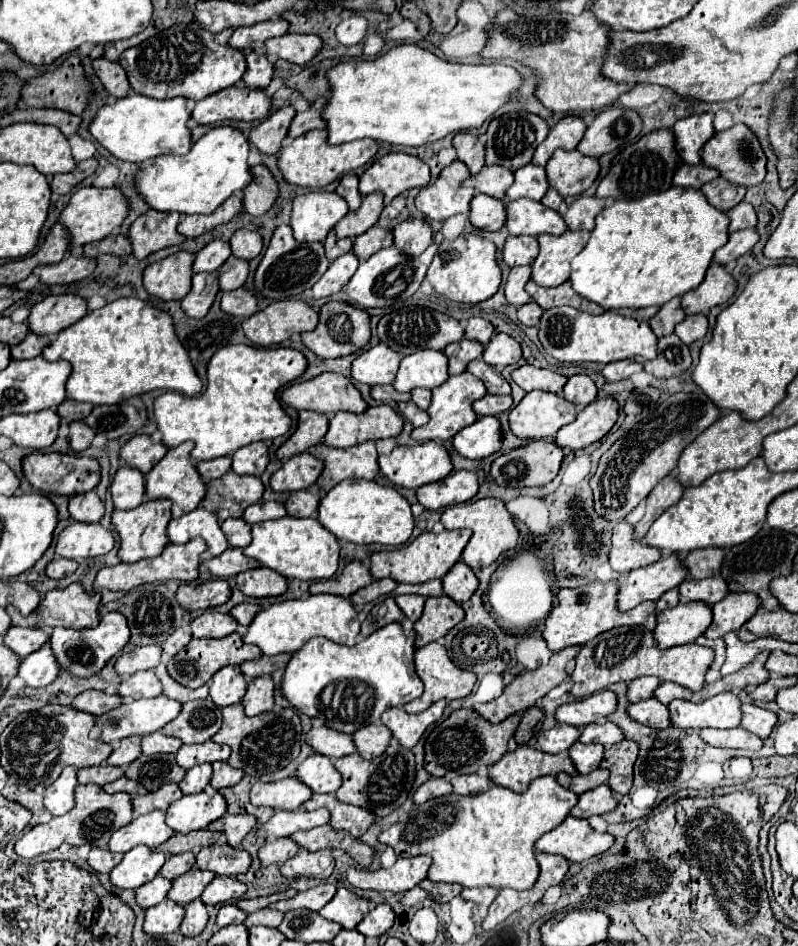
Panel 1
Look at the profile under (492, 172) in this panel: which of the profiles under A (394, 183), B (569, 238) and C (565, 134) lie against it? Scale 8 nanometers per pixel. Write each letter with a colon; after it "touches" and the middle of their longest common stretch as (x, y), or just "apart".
A: apart
B: apart
C: apart

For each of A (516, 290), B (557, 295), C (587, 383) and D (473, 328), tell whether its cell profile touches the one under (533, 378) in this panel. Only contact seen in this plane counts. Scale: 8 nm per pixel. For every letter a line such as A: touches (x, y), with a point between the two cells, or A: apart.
A: apart
B: apart
C: touches (565, 384)
D: apart

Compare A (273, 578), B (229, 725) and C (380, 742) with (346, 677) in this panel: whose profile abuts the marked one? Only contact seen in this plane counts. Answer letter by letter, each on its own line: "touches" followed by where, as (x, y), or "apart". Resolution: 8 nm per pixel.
A: apart
B: touches (295, 709)
C: touches (364, 725)

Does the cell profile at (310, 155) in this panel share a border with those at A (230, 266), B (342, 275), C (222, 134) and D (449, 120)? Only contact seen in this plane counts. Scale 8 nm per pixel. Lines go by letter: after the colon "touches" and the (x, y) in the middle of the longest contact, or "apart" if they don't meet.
A: apart
B: apart
C: apart
D: touches (350, 141)

